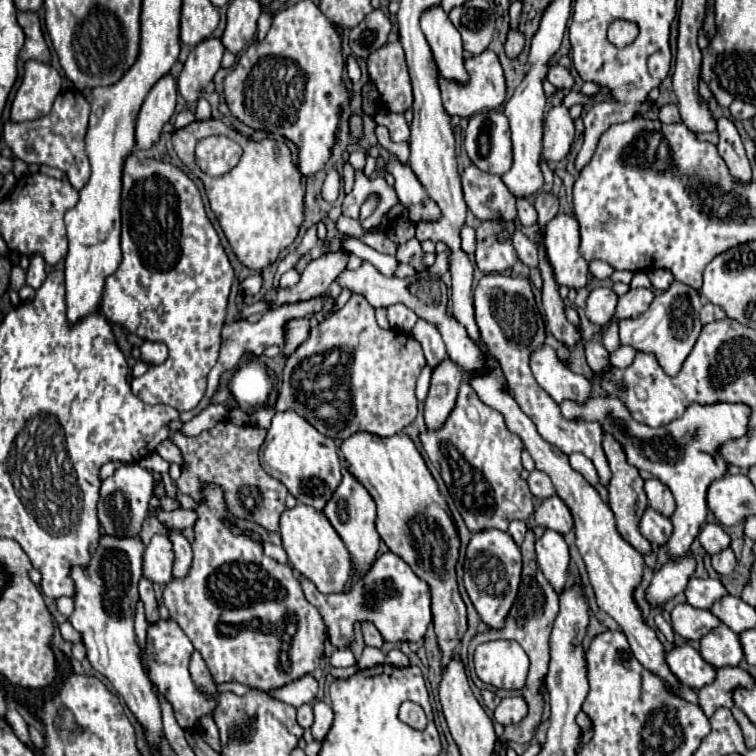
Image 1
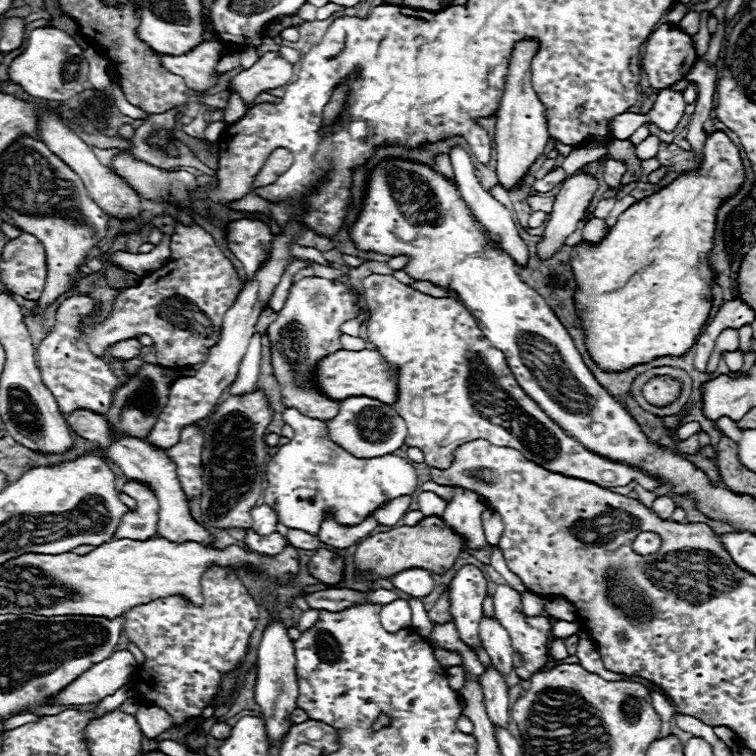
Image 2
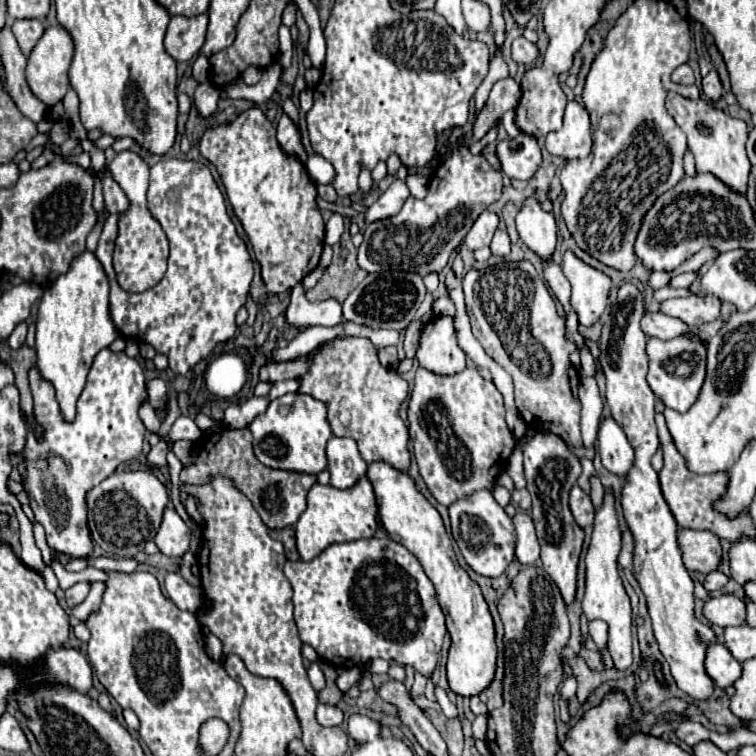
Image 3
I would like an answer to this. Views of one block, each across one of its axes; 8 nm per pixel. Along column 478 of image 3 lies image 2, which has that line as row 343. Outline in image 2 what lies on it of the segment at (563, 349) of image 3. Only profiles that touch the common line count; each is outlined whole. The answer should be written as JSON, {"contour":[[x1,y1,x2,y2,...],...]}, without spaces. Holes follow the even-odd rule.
{"contour":[[302,278,292,284,284,308,278,312,276,320,268,328,268,340,272,350,272,368,274,378,280,384,280,392,286,392,286,406,292,408,294,396,304,396,304,406,298,406,306,416,320,420,332,418,332,402,326,396,320,396,320,390,312,382,312,372,316,370,318,360,328,354,342,350,342,330,340,326,362,312,358,304,358,294,354,288,344,282,334,282,326,278]]}

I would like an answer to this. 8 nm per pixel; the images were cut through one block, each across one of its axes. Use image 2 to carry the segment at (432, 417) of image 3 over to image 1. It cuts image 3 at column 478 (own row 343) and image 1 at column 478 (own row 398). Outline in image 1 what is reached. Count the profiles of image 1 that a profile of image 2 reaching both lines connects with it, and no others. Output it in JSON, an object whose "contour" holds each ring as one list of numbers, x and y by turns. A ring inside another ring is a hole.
{"contour":[[468,382,460,384,456,406,454,406,452,414,448,416,446,424,438,432,426,430,424,434,420,434,420,440,424,444,424,450,430,456,432,464,438,464,440,476,442,476,444,484,448,486,448,492,454,498,454,504,472,534,482,532,482,530,492,530,492,528,506,532,508,524,512,520,526,520,534,512,532,492,528,490,526,480,520,478,520,472,524,470,522,462,520,462,520,452,524,448,522,440,506,428,504,418,498,410,486,406,476,396,474,388]]}

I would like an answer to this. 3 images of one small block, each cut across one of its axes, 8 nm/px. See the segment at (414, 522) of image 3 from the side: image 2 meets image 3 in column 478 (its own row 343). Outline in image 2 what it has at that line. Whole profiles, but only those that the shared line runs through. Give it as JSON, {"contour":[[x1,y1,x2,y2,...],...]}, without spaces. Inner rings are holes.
{"contour":[[714,132,706,138,706,146,704,146,704,162,700,168,690,170,680,174,672,184,668,184,666,188,654,192,652,196,646,196,644,200,632,204,620,218,618,222,612,226,610,234,598,242,598,244,578,244,572,250,572,268,574,268,574,276,578,276,578,304,582,304,582,316,586,316,586,332,590,332,590,354,596,360,596,364,604,370,624,370,630,368,634,364,644,364,652,358,658,356,682,356,686,354,686,350,696,342,698,334,702,332,704,324,708,322,710,310,712,310,712,282,714,282,714,268,710,264,710,252,714,248,714,234,716,234,716,216,718,216,718,208,722,206,722,202,730,196,734,196,742,184,744,184,746,172,742,166,742,158,738,154,736,144,724,134,724,132]]}

